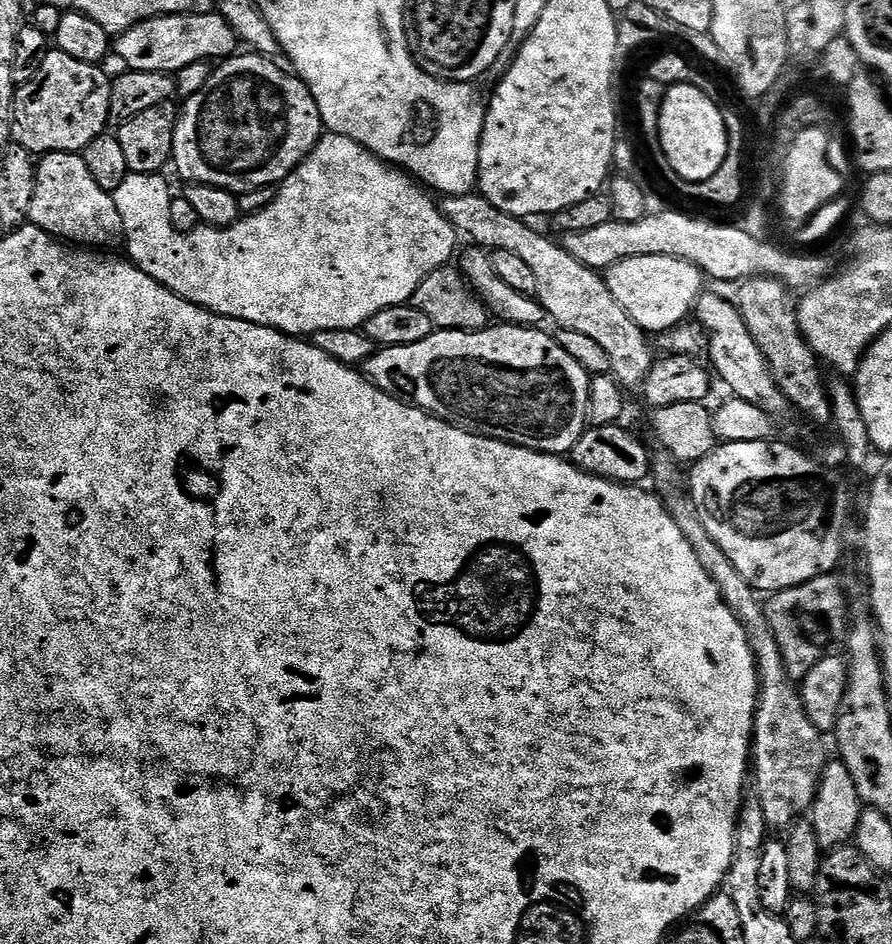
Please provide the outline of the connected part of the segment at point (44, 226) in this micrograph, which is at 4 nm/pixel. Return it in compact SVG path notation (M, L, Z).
M45 152L39 157L36 165L36 185L34 186L34 202L30 202L28 224L49 232L61 242L71 242L76 246L91 246L96 250L112 248L115 244L123 245L124 227L122 214L118 214L118 206L113 193L107 192L95 181L94 174L78 152Z

